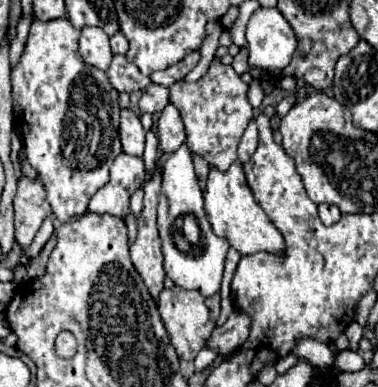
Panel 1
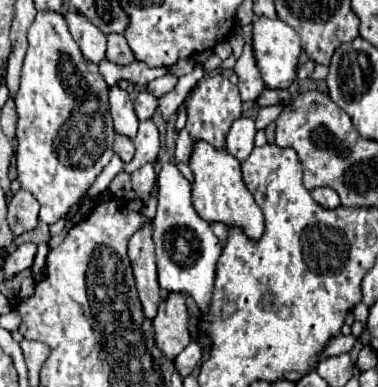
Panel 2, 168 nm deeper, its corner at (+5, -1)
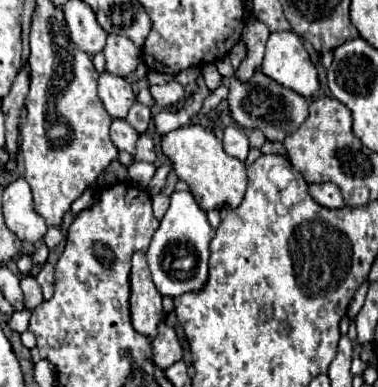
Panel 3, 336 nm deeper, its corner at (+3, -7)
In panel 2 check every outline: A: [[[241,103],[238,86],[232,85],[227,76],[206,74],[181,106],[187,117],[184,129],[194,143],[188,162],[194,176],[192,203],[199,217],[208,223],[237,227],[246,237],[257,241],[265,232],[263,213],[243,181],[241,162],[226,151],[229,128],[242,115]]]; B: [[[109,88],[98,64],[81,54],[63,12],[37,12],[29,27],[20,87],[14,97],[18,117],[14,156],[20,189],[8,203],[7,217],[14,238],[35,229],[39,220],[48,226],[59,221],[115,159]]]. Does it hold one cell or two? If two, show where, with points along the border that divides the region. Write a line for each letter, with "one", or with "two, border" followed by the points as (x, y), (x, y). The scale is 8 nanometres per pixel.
A: two, border (194, 143), (198, 140), (204, 140), (214, 148), (225, 150)
B: two, border (20, 188), (28, 191), (38, 202), (39, 219)

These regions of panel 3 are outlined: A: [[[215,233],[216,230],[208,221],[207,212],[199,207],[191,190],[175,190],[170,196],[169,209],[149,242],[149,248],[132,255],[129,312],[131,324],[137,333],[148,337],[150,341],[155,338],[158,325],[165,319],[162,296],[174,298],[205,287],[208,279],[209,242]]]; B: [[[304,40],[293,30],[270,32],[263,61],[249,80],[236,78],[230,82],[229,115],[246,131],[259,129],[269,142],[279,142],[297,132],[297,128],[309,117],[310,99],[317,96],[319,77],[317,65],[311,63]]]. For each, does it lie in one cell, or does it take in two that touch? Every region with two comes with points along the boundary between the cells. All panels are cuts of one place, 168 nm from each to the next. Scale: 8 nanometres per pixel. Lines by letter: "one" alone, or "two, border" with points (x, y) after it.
A: two, border (145, 251), (144, 255), (154, 287), (162, 295)
B: two, border (259, 68), (281, 85), (298, 92), (309, 100)

